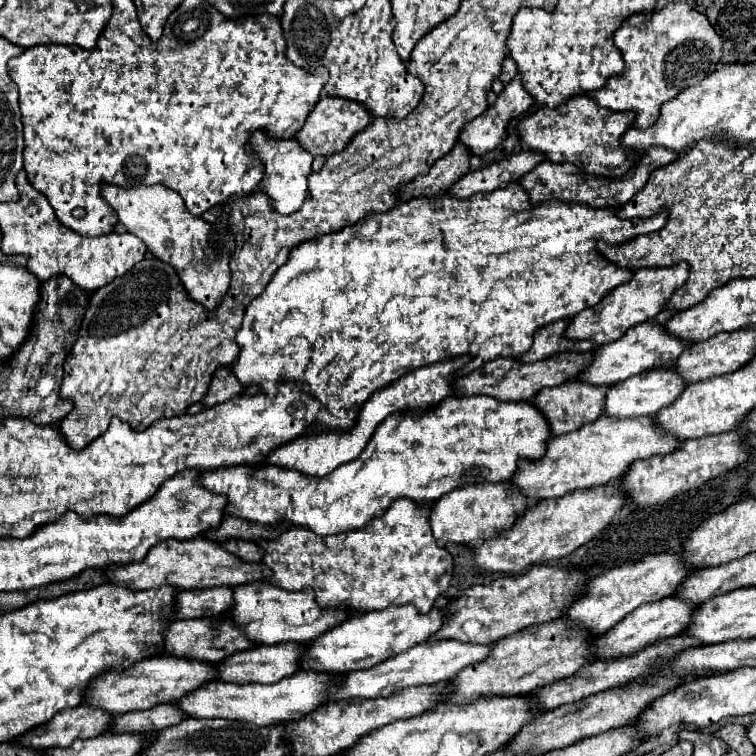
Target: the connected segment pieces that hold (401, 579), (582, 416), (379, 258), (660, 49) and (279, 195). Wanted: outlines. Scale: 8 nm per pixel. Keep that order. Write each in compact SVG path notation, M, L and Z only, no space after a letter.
M394 501L382 517L368 521L358 531L318 537L310 529L290 527L278 539L260 541L266 549L262 563L272 571L268 581L288 591L302 591L308 585L324 609L342 605L358 615L410 603L420 613L428 613L454 577L454 559L436 543L428 517L428 505Z
M568 381L560 387L546 387L534 397L534 405L540 407L540 411L550 421L552 435L564 435L570 431L576 431L578 427L598 419L604 413L604 397L610 387L606 385L590 385L584 381Z
M508 183L502 189L494 189L494 193L478 193L478 195L472 195L470 199L458 199L446 193L446 195L436 195L436 197L418 197L418 199L402 201L390 213L364 217L354 227L346 227L334 235L322 235L314 241L296 245L290 251L288 261L272 275L264 293L258 295L246 307L242 329L238 331L240 357L234 365L234 375L244 385L250 385L250 383L260 385L260 391L266 395L274 395L276 385L280 381L304 383L310 395L320 399L322 409L324 409L318 413L318 423L310 427L310 431L318 431L326 427L328 429L352 429L356 415L360 407L368 401L368 397L376 389L394 383L398 377L406 375L408 371L444 361L446 357L460 357L460 355L474 355L474 361L466 367L466 371L472 371L496 357L518 357L530 349L532 337L538 327L548 325L558 319L572 319L582 309L598 305L598 301L602 301L602 297L606 297L606 293L610 293L616 285L622 285L632 279L632 269L622 269L622 267L612 265L598 251L596 243L598 241L604 241L608 245L628 243L642 233L652 233L652 231L662 229L668 219L666 215L668 215L666 211L660 211L648 219L624 221L616 215L616 207L594 209L590 205L562 203L562 201L542 201L538 205L532 205L530 195L520 183Z
M672 3L672 5L666 5L660 11L638 13L638 15L628 17L622 23L622 27L616 31L614 43L622 51L624 73L622 73L620 79L612 79L610 83L606 83L604 89L588 93L588 95L598 105L602 105L610 111L634 111L636 113L636 121L634 121L636 129L652 127L654 121L660 115L660 107L666 101L674 99L686 87L698 85L702 79L706 79L710 73L714 73L716 65L722 57L722 39L720 39L720 35L714 31L714 27L706 19L706 15L698 13L696 9L692 9L686 3Z
M254 133L250 141L246 143L246 151L254 153L258 161L264 165L264 177L258 183L258 191L266 193L272 201L272 207L276 213L290 215L298 211L306 199L306 189L308 189L308 175L314 157L310 153L304 153L304 149L298 145L296 139L286 139L286 141L270 141L264 133Z

